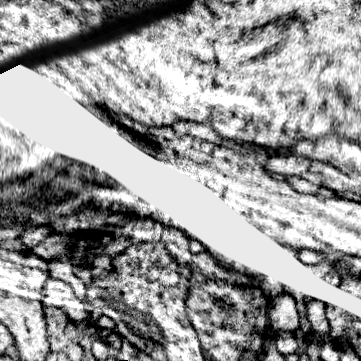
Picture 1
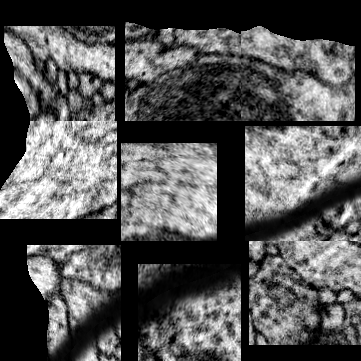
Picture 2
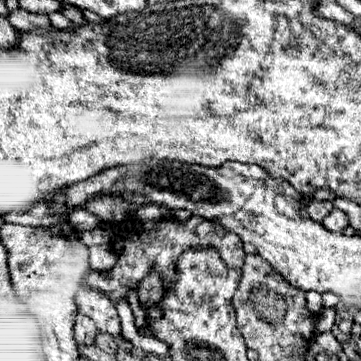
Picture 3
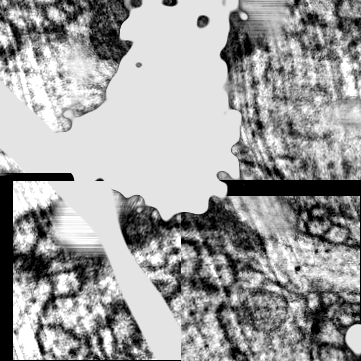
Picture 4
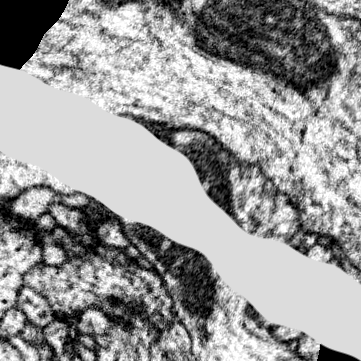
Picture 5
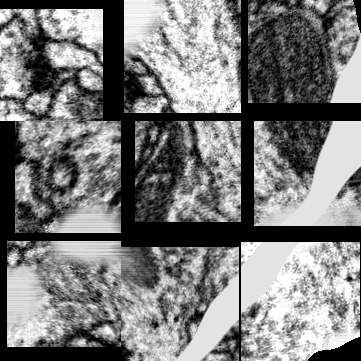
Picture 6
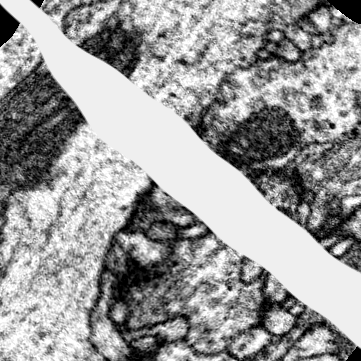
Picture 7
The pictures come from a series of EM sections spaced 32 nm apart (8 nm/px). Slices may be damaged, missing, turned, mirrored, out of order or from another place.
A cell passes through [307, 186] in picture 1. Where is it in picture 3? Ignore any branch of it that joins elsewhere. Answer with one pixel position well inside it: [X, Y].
[336, 222]

